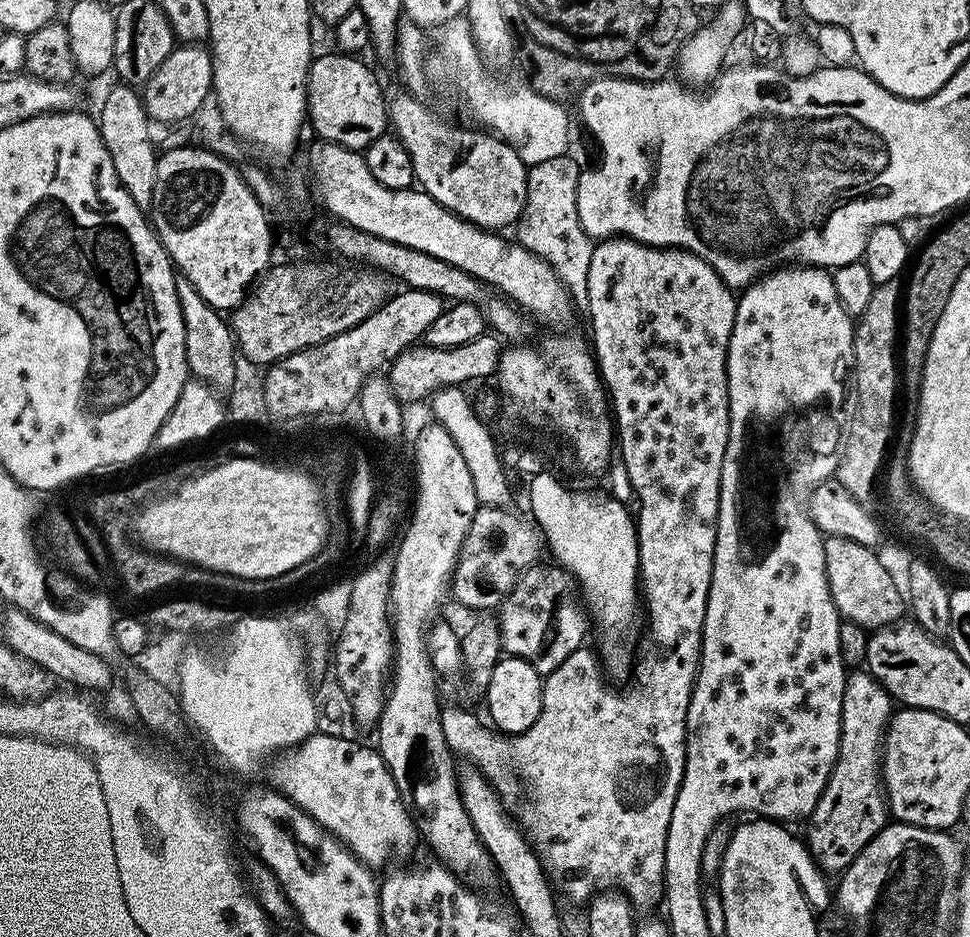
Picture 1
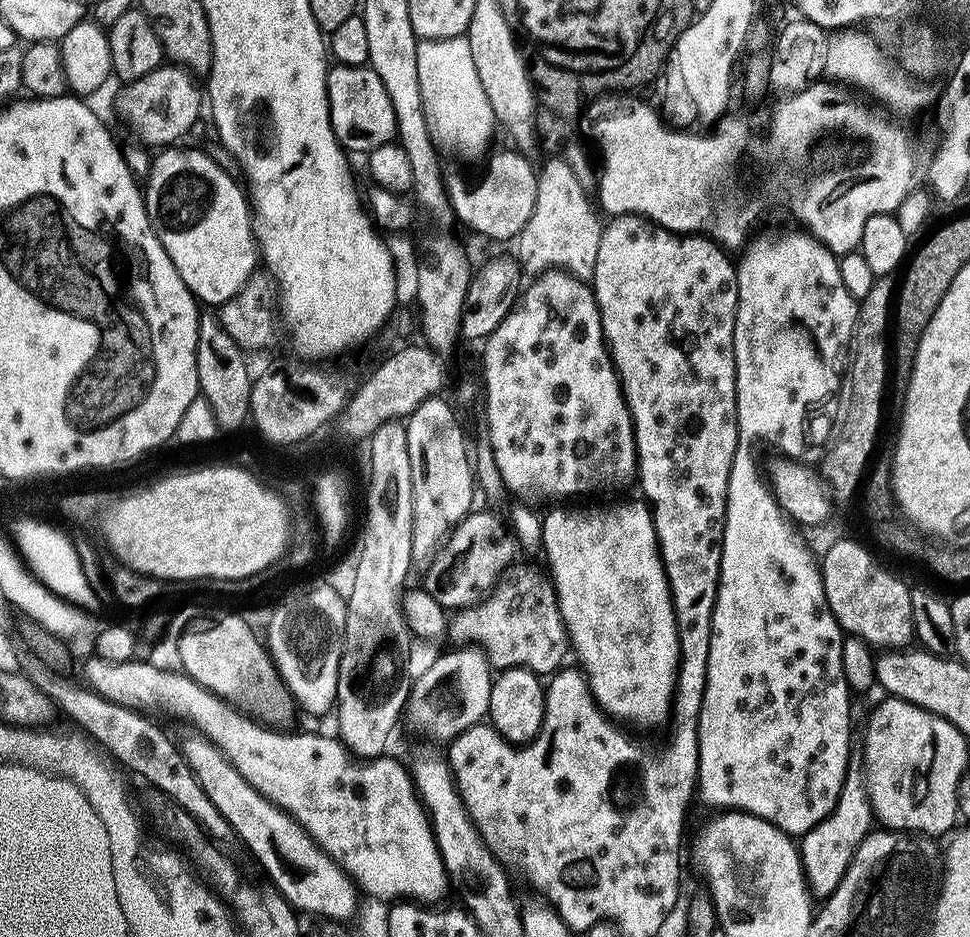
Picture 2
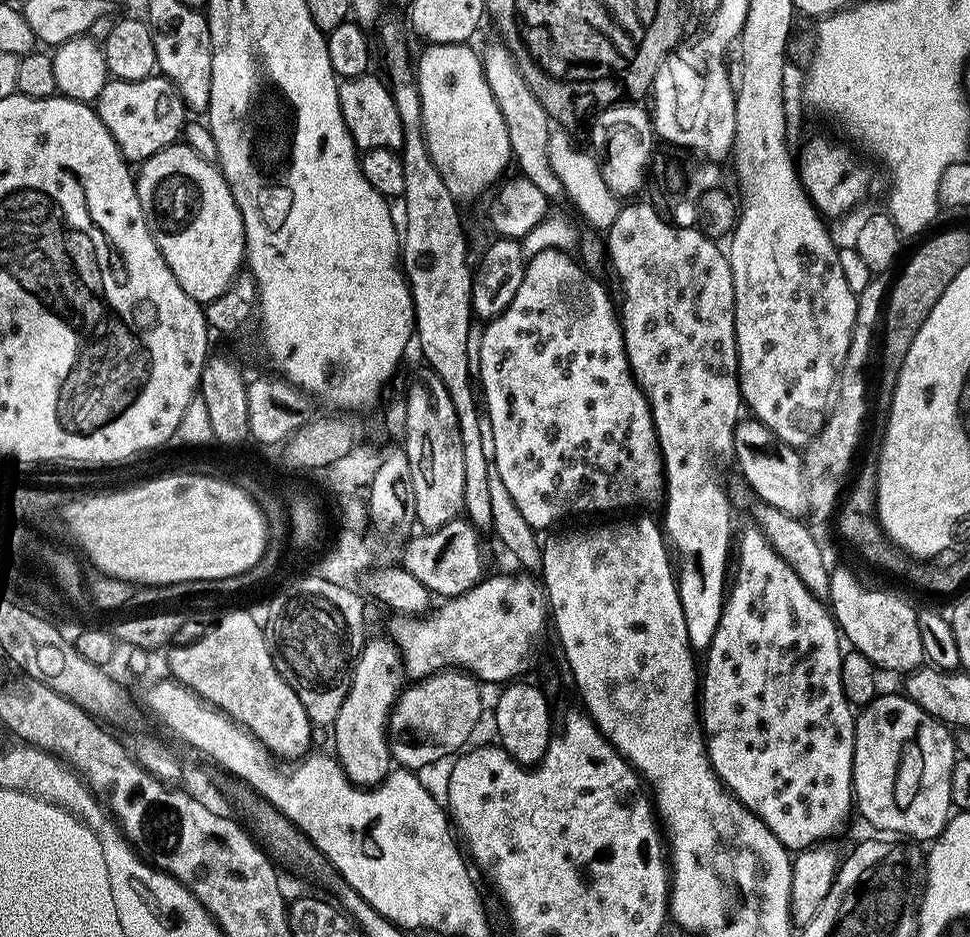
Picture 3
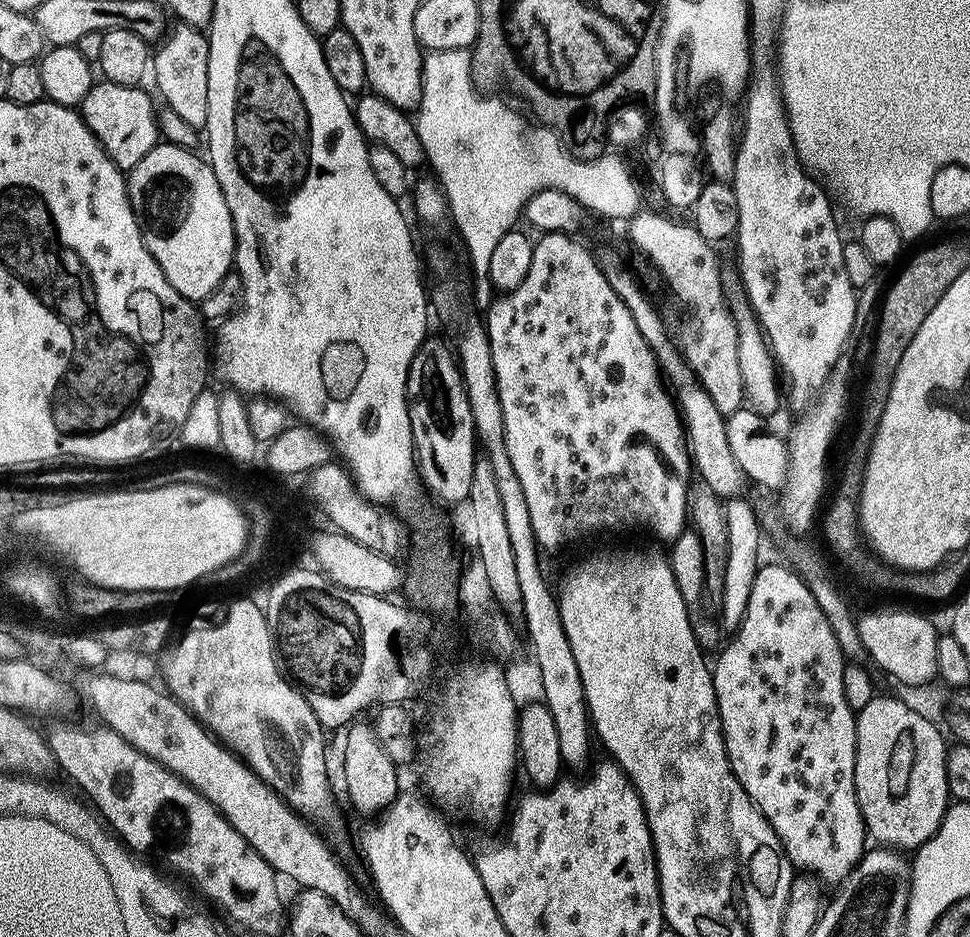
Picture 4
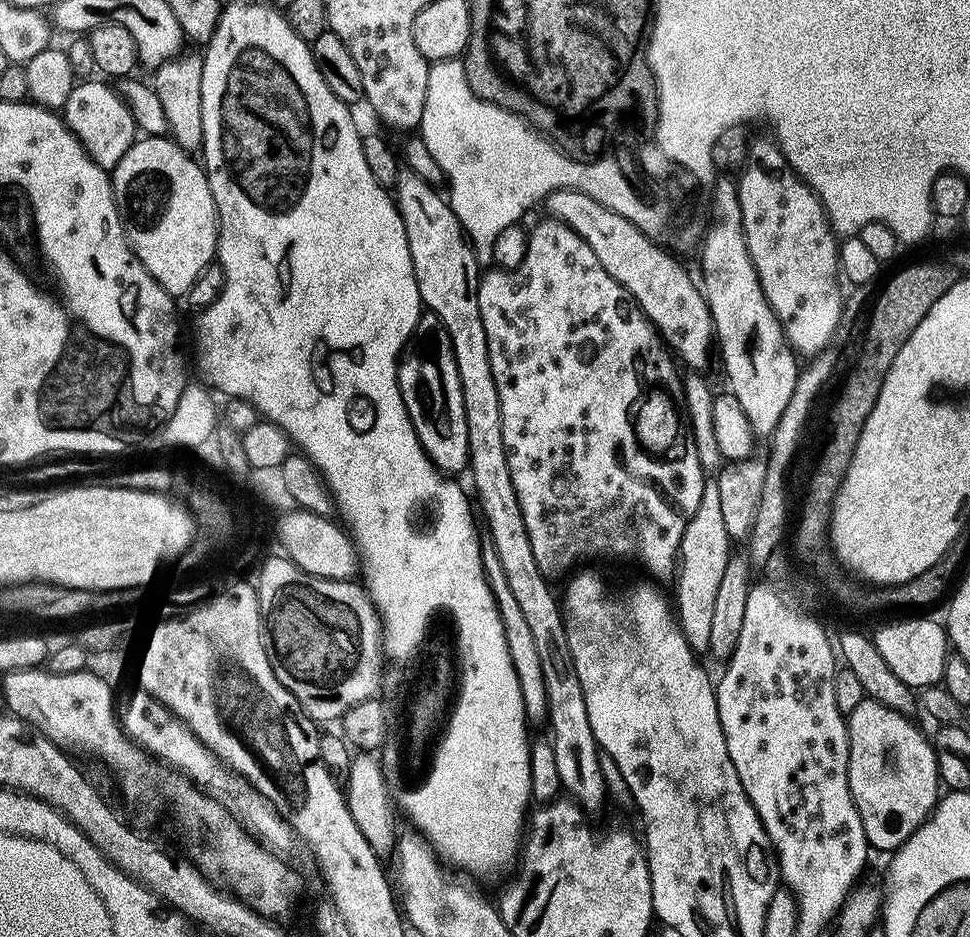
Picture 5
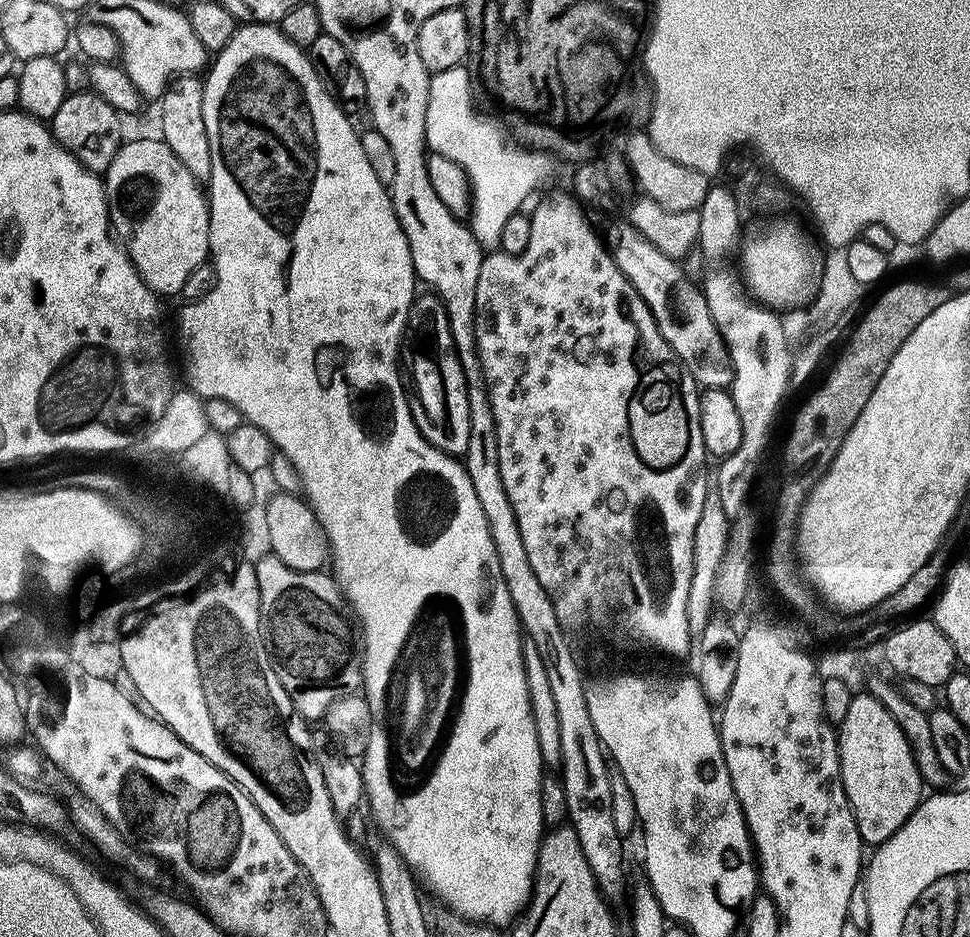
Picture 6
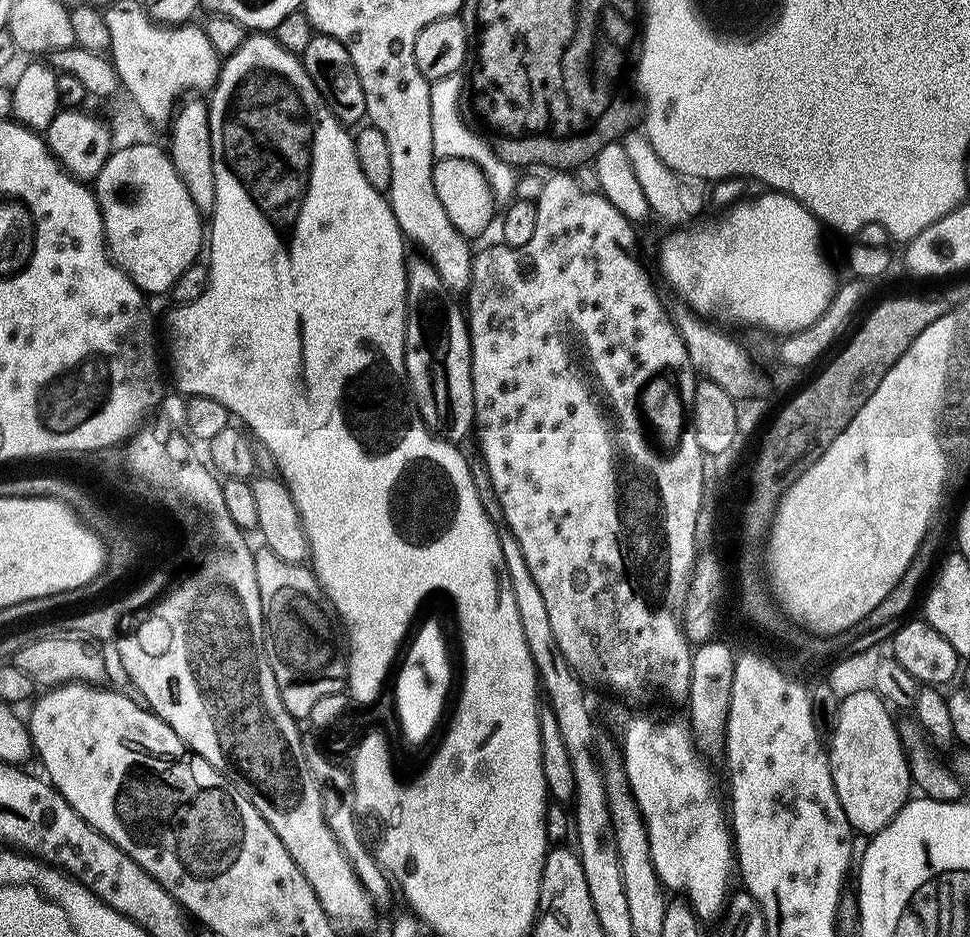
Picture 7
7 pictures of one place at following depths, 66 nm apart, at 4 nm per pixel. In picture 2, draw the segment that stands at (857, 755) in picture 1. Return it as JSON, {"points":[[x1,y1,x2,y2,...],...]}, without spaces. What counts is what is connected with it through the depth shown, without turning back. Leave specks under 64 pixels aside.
{"points":[[860,770,849,771,844,779,842,790,838,794,838,802,834,810,814,830,799,837,800,867,804,869,804,878,811,895,816,898,826,898,834,894,838,882,846,874,858,846,874,828,874,813,868,797,868,786,864,773]]}

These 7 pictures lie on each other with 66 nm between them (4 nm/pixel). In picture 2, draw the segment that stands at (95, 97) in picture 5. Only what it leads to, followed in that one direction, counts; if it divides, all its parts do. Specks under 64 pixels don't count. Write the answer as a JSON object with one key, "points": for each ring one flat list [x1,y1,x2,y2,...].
{"points":[[171,62,154,69,141,80,125,83,116,100,120,116,132,127,132,132,144,144,172,146,196,124,202,108,202,88,196,85,197,77,186,68]]}

